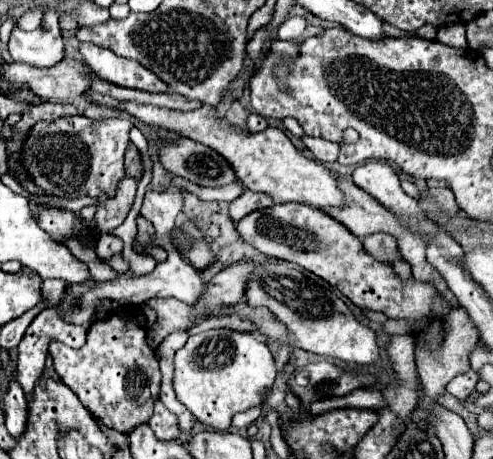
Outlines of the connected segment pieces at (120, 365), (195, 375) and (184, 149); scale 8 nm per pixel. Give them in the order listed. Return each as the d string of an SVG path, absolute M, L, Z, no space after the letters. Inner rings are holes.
M115 313L113 317L101 319L89 327L87 343L81 349L71 349L59 341L53 341L49 345L49 353L53 357L53 367L59 375L59 379L79 397L85 409L97 415L97 419L109 427L115 429L123 435L129 435L135 427L147 423L153 415L153 403L159 395L159 385L161 385L161 371L159 371L159 361L155 353L147 345L147 333L135 319L137 315L133 313Z
M213 329L191 335L175 353L173 387L177 399L195 415L195 419L217 431L227 431L235 413L263 403L275 381L275 363L265 343L249 333Z
M189 139L163 141L159 147L159 163L171 175L181 175L201 187L237 183L233 169L229 169L229 163L217 151Z

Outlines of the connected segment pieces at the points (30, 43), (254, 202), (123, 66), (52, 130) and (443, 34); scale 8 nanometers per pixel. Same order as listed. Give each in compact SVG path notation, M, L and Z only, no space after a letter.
M51 7L37 29L23 31L13 27L9 39L9 53L15 61L25 61L35 67L53 67L65 57L65 43L57 25L57 7Z
M245 191L239 199L229 203L229 217L231 217L233 223L239 223L245 215L249 215L249 213L253 213L257 209L271 207L271 205L273 205L273 199L269 199L269 195Z
M81 43L81 55L83 61L91 65L91 69L97 73L97 77L129 87L129 89L139 89L139 91L149 91L149 93L167 93L171 91L169 85L165 85L153 71L145 69L141 63L125 57L117 57L113 51L107 51L103 47L91 45L91 43Z
M63 117L55 123L39 121L21 149L21 163L41 189L59 197L115 197L119 181L125 177L123 155L133 123L127 119L87 119Z
M455 23L440 27L436 34L436 40L439 41L439 43L445 43L445 45L449 45L449 47L455 47L459 49L468 48L466 32L463 23Z

